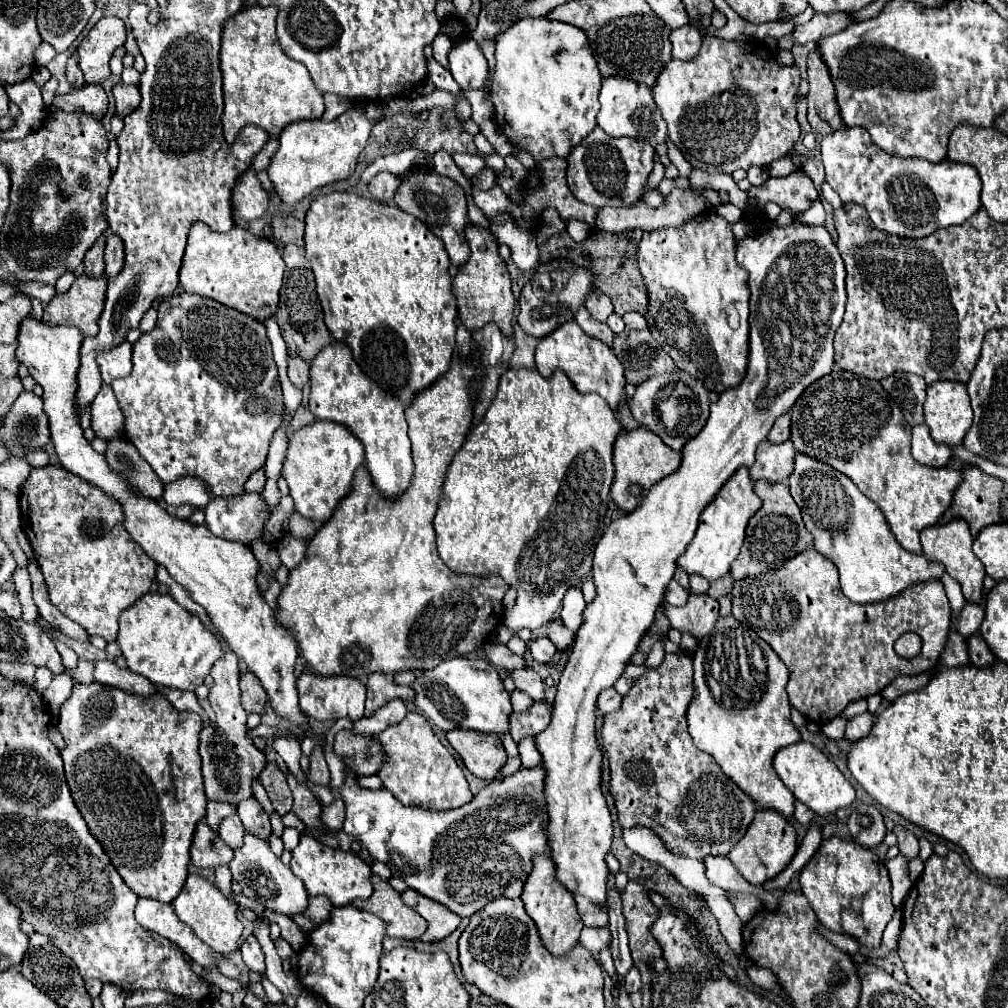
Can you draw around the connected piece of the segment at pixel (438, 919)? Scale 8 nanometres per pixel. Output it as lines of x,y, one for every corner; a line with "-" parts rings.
406,889
402,893
402,899
408,907
412,907
416,913
420,913
428,921
428,929
420,937
422,941
430,941
430,943
442,941
444,937
448,937
460,925
460,917
456,913
446,909
442,903
420,895
414,889

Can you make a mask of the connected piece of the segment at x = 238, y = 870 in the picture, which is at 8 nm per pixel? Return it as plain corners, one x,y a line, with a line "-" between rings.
250,833
244,835
244,845
242,849
234,851
234,859
230,861
230,871
232,877
242,885
242,893
258,903
262,903
268,911
276,911
288,917
294,917
298,913
304,913
308,907
308,893
298,881
298,877
286,867
270,849
270,845

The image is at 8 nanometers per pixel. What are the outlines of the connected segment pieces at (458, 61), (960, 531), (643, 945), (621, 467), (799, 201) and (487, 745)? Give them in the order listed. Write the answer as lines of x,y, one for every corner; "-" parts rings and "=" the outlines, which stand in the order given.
466,39
452,47
448,59
450,73
464,91
484,89
488,79
488,63
474,39
=
950,521
946,525
932,525
926,527
920,535
924,555
932,561
940,561
946,567
946,573
956,579
962,585
962,593
968,601
980,603
982,599
982,581
984,581
984,565
978,561
978,557
972,553
972,535
968,531
966,521
=
628,881
628,887
620,891
626,929
630,939
632,957
638,961
650,961
654,957
662,957
660,945
650,935
650,925
658,917
658,907
654,907
644,891
636,881
=
636,427
634,431
622,431
614,443
614,481
610,495
618,509
624,513
634,511
652,485
664,479
668,473
674,473
680,467
680,453
672,451
664,441
646,427
=
796,169
788,177
780,177
780,179
770,177
764,185
752,187
748,191
750,205
756,207
774,201
790,213
804,213
816,199
818,199
818,191
812,179
802,169
=
452,729
446,733
446,739
458,751
472,775
484,781
492,781
500,775
500,769
506,763
506,751
502,747
500,735

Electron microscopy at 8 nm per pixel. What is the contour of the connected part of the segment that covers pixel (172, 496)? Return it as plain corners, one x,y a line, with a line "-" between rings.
184,477
184,479
168,483
164,487
162,499
168,505
184,505
184,503
188,503
188,505
194,505
194,507
202,509
212,499
212,495
208,495
208,491
204,487
206,485
202,485
202,481
198,481
196,477

